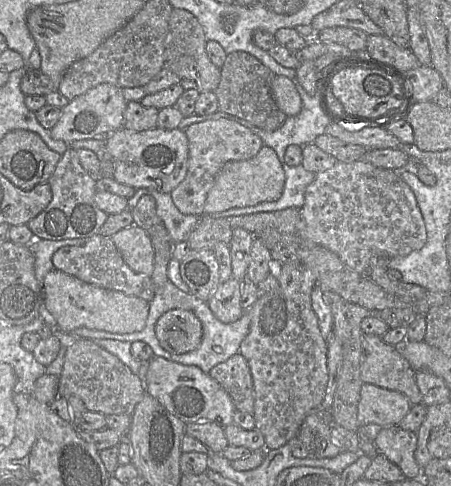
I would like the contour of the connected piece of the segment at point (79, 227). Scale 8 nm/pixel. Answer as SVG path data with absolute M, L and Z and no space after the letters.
M68 148L61 154L61 158L47 183L52 192L50 203L26 224L34 238L56 241L97 235L108 218L108 214L95 203L96 179L81 166L77 150Z

